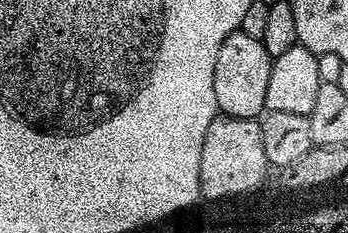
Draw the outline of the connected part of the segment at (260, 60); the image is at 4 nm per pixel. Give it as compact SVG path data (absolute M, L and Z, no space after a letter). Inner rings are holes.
M234 29L219 45L219 57L215 57L215 97L218 108L226 115L257 119L265 111L267 80L271 78L274 56L267 53L260 39L247 37Z

